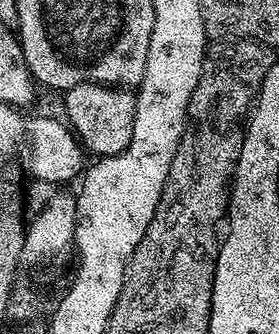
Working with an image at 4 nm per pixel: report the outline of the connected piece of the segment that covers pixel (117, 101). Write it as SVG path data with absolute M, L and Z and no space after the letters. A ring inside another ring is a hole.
M79 84L67 89L63 96L63 115L81 145L91 155L93 152L93 157L117 156L119 152L126 150L136 117L136 98L131 91L107 84Z

